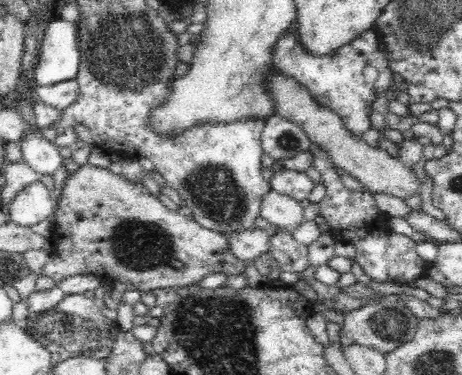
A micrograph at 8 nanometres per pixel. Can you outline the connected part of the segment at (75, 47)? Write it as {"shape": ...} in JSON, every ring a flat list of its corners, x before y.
{"shape":[[51,17,39,39,40,53,29,77,31,85,46,86,76,78,81,63,77,22]]}

